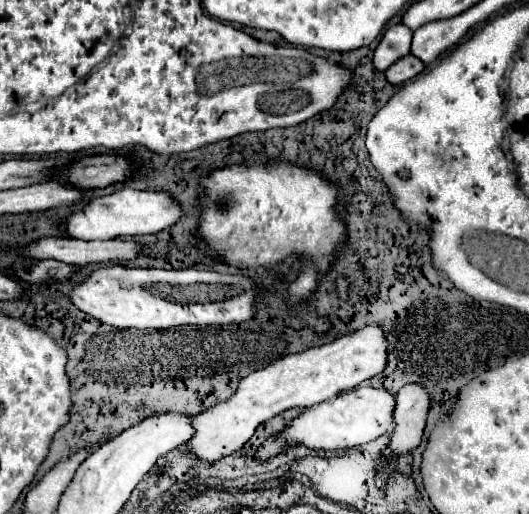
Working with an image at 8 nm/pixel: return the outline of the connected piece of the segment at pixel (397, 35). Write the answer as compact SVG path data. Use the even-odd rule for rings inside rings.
M403 24L391 26L375 50L375 56L373 56L375 68L387 70L391 64L397 62L397 58L411 54L411 34L413 32Z

